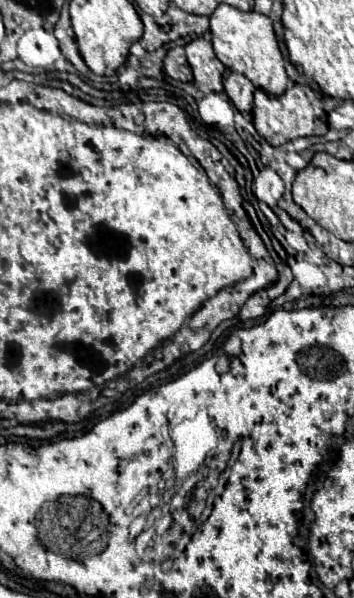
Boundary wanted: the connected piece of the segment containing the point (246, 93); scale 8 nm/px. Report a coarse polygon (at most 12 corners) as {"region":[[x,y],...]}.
{"region":[[240,73],[224,77],[224,91],[240,113],[252,111],[254,85]]}

